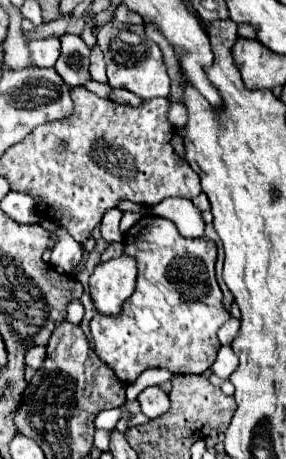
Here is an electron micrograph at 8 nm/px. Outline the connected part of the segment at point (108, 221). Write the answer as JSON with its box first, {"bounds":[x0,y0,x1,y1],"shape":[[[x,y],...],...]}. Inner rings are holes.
{"bounds":[101,208,123,242],"shape":[[[113,208],[105,214],[103,222],[101,222],[101,234],[103,234],[103,240],[107,242],[121,242],[123,236],[121,236],[121,230],[119,230],[119,222],[121,222],[121,216],[123,212]]]}

